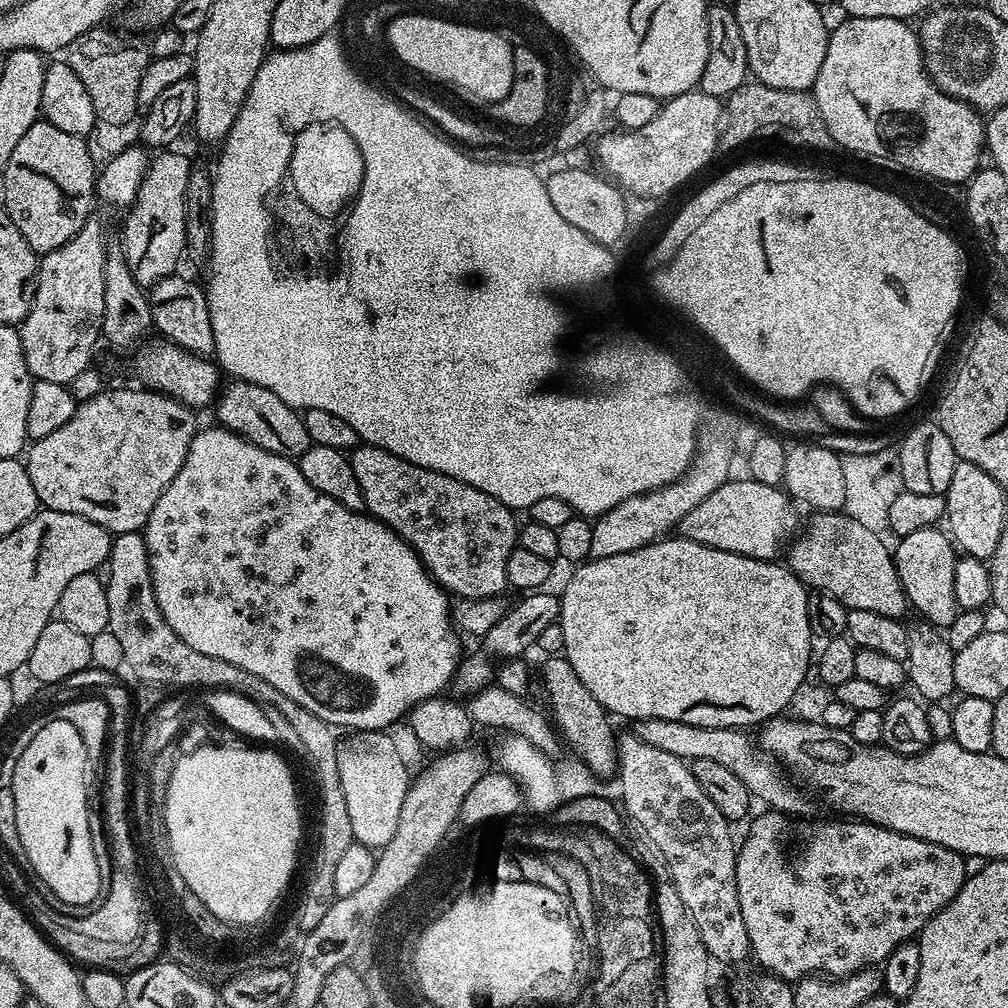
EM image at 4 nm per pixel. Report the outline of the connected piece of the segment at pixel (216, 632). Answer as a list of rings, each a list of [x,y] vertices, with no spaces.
[[[201,427],[197,431],[190,442],[186,462],[182,462],[182,470],[174,474],[174,482],[170,482],[162,498],[154,502],[154,510],[150,510],[150,518],[142,529],[152,571],[152,589],[170,630],[174,630],[186,646],[194,646],[198,654],[210,654],[210,658],[222,658],[222,662],[230,662],[250,674],[258,674],[258,678],[282,690],[286,698],[294,698],[298,706],[310,710],[310,714],[337,729],[361,732],[388,730],[395,720],[403,721],[423,700],[439,697],[443,693],[440,691],[451,685],[462,659],[461,637],[452,623],[449,593],[433,580],[424,563],[416,556],[416,551],[381,520],[364,512],[346,510],[342,502],[334,502],[334,498],[322,494],[322,490],[314,490],[314,486],[306,482],[295,459],[262,450],[229,428],[215,427]]]

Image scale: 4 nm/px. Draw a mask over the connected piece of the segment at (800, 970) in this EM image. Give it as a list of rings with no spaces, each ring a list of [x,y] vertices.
[[[764,810],[761,816],[751,817],[752,825],[748,828],[748,833],[738,844],[736,853],[736,885],[738,886],[738,906],[742,910],[742,922],[746,926],[748,943],[751,955],[756,956],[756,960],[765,968],[765,973],[773,977],[789,982],[799,982],[813,974],[823,974],[828,978],[843,978],[860,972],[864,968],[883,965],[888,959],[888,955],[901,944],[909,943],[913,938],[919,937],[920,932],[928,925],[928,919],[934,914],[938,914],[947,906],[958,894],[958,890],[964,884],[966,871],[964,872],[965,857],[959,852],[950,850],[946,846],[938,846],[934,842],[926,842],[922,838],[914,838],[906,834],[898,834],[889,828],[882,828],[878,824],[867,822],[857,822],[852,818],[836,818],[829,824],[824,824],[821,828],[816,828],[812,832],[812,837],[804,844],[804,853],[797,860],[788,861],[784,857],[784,831],[790,824],[789,817],[783,812],[773,812]]]

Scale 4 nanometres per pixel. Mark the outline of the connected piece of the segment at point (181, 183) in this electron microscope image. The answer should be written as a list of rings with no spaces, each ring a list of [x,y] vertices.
[[[164,150],[151,157],[146,174],[138,186],[136,200],[127,209],[128,217],[124,220],[122,247],[126,266],[130,266],[134,282],[145,290],[175,273],[178,258],[184,249],[186,181],[190,179],[193,161],[187,160],[180,152],[172,151],[176,150]]]

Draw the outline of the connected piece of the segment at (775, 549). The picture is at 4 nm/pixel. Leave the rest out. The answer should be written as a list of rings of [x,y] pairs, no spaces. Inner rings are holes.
[[[730,478],[718,486],[710,498],[705,498],[699,506],[694,506],[694,510],[689,510],[678,525],[679,535],[714,550],[726,550],[755,560],[775,561],[779,557],[776,555],[785,551],[786,545],[801,527],[797,505],[783,487],[763,484],[751,478],[736,479]]]

